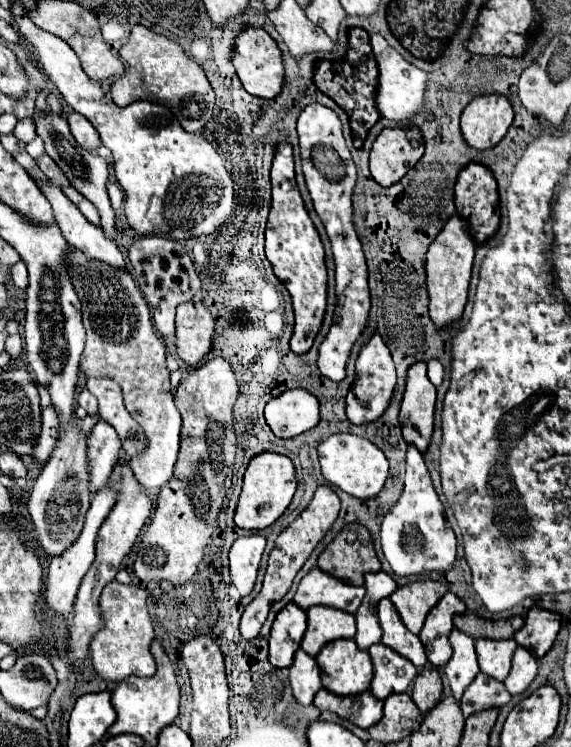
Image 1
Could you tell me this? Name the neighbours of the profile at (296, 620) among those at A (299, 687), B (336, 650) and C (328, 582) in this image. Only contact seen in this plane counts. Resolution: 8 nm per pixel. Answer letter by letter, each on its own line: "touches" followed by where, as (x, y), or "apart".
A: touches (293, 657)
B: apart
C: touches (299, 605)

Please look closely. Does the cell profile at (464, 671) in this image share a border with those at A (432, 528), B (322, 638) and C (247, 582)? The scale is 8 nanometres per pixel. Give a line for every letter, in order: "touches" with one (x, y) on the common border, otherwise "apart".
A: apart
B: apart
C: apart

